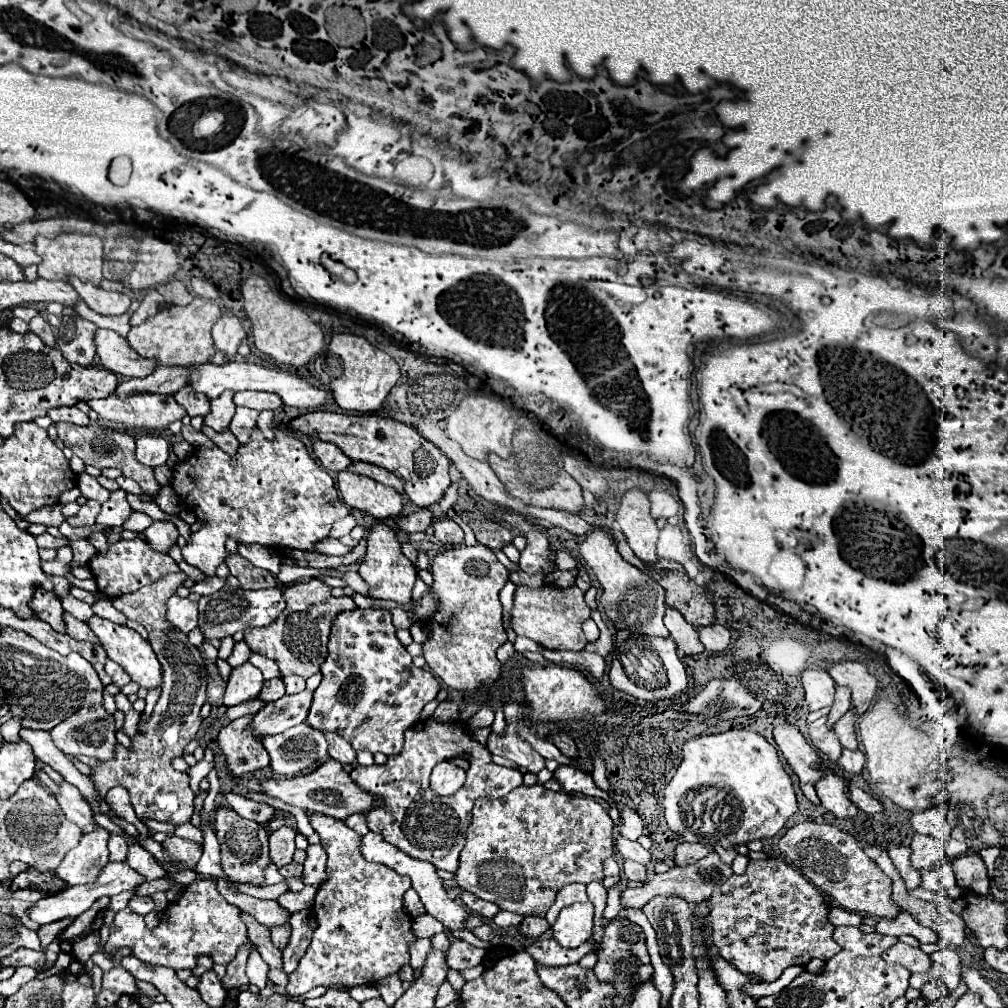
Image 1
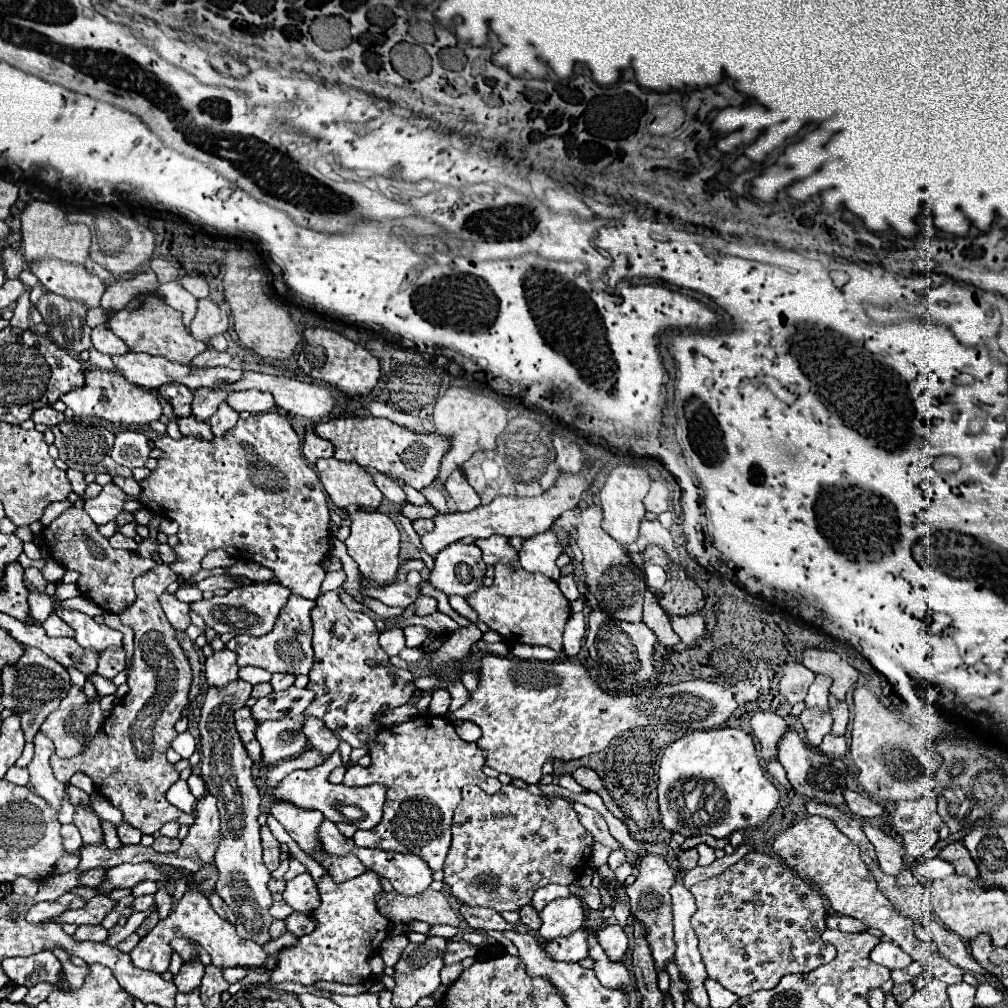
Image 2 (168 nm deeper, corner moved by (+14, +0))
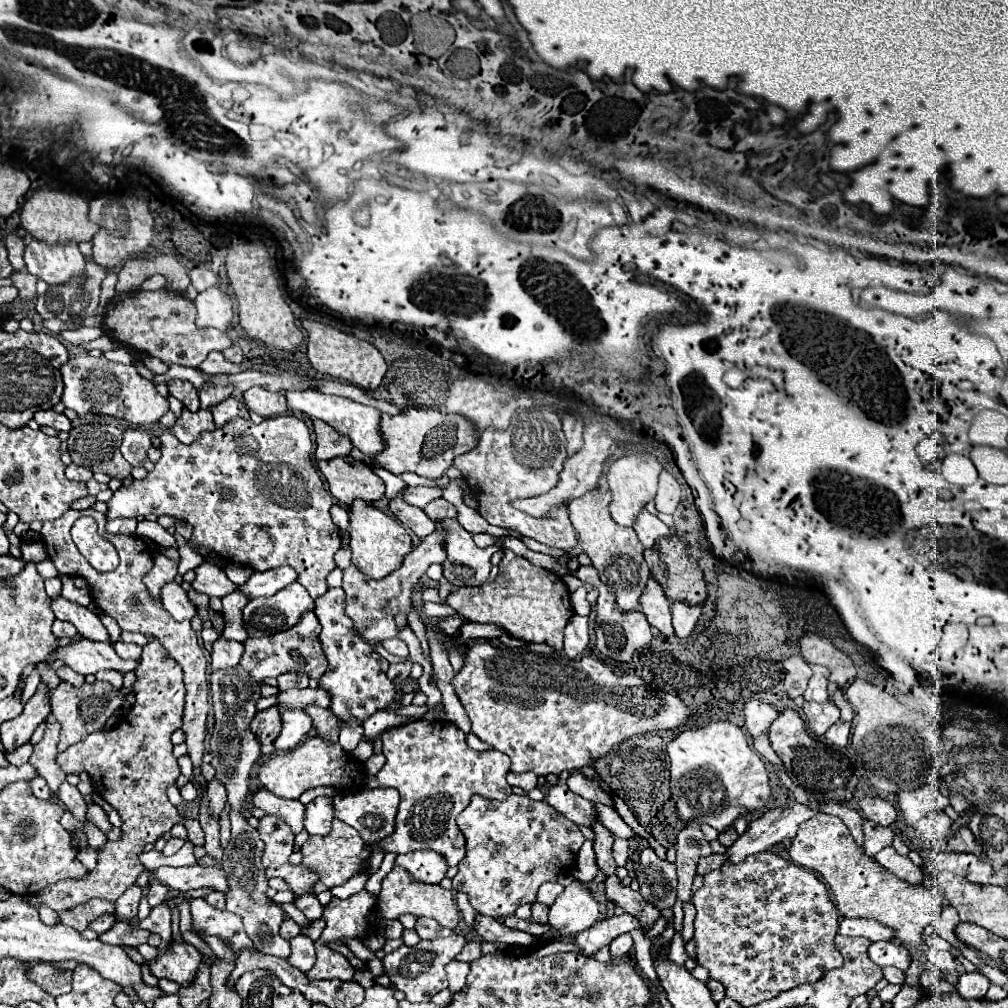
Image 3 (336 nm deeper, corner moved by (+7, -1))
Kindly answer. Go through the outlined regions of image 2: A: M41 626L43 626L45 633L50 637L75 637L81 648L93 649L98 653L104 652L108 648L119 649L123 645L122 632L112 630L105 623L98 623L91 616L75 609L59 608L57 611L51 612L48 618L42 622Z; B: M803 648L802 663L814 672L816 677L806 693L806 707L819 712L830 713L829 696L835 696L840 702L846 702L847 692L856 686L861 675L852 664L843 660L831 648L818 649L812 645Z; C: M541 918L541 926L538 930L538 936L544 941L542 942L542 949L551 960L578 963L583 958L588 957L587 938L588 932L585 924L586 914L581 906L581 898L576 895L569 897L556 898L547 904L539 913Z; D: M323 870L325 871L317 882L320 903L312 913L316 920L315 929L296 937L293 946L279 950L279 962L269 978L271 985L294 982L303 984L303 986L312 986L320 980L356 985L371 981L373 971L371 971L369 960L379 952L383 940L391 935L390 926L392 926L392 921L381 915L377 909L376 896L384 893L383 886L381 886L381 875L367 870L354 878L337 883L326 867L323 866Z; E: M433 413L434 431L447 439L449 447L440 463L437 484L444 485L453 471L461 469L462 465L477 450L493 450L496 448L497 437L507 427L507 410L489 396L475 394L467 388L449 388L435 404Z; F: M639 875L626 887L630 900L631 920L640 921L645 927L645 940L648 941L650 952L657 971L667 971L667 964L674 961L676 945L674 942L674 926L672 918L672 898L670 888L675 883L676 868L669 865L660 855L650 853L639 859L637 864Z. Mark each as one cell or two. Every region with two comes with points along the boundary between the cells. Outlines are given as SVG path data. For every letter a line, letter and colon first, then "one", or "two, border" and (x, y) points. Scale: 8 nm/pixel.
A: two, border (54, 613), (73, 630), (74, 636)
B: two, border (816, 675), (822, 673), (831, 681), (830, 694)
C: two, border (584, 927), (579, 927), (569, 935), (561, 938), (544, 941)
D: one
E: one
F: one

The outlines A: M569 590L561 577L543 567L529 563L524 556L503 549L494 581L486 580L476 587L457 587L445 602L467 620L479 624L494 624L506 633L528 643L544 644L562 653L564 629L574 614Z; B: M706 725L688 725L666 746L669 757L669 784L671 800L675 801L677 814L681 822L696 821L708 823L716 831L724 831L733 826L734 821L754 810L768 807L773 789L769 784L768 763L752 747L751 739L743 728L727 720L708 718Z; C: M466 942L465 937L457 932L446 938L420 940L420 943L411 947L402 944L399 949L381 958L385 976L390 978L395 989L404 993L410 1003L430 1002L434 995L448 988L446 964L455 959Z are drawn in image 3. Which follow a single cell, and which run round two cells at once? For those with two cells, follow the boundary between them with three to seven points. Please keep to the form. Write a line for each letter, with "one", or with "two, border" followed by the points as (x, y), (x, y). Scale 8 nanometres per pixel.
A: one
B: one
C: one

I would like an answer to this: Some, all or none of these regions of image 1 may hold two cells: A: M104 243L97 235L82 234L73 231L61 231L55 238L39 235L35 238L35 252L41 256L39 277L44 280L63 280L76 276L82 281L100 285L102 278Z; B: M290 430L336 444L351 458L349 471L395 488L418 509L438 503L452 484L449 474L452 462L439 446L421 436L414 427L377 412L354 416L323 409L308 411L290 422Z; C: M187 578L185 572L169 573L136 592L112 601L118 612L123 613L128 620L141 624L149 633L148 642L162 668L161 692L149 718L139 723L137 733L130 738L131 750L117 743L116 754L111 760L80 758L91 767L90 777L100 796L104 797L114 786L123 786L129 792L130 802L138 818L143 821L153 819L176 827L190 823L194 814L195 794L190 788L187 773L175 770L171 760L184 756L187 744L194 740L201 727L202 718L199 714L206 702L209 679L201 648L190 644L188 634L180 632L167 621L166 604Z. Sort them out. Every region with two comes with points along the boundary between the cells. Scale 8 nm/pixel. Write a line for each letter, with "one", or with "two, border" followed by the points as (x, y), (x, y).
A: one
B: two, border (352, 462), (370, 462), (397, 475), (403, 481), (404, 495)
C: one

